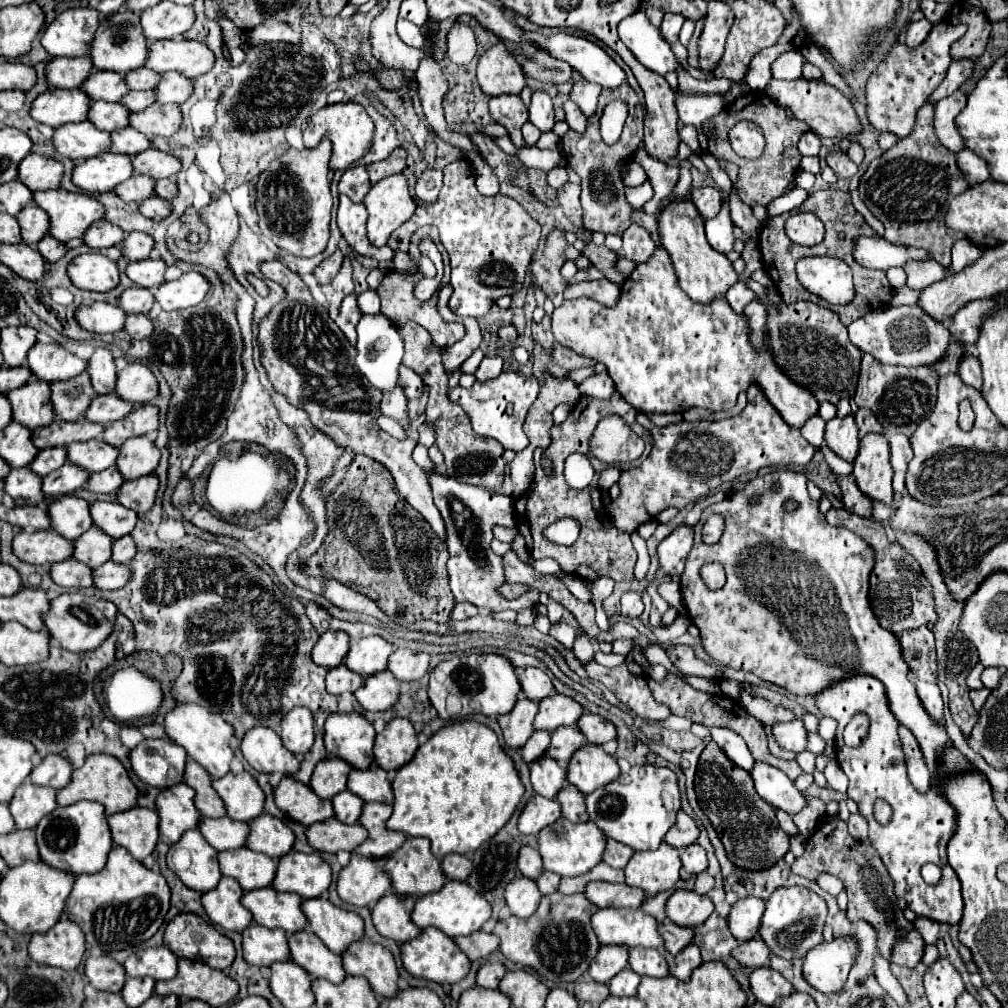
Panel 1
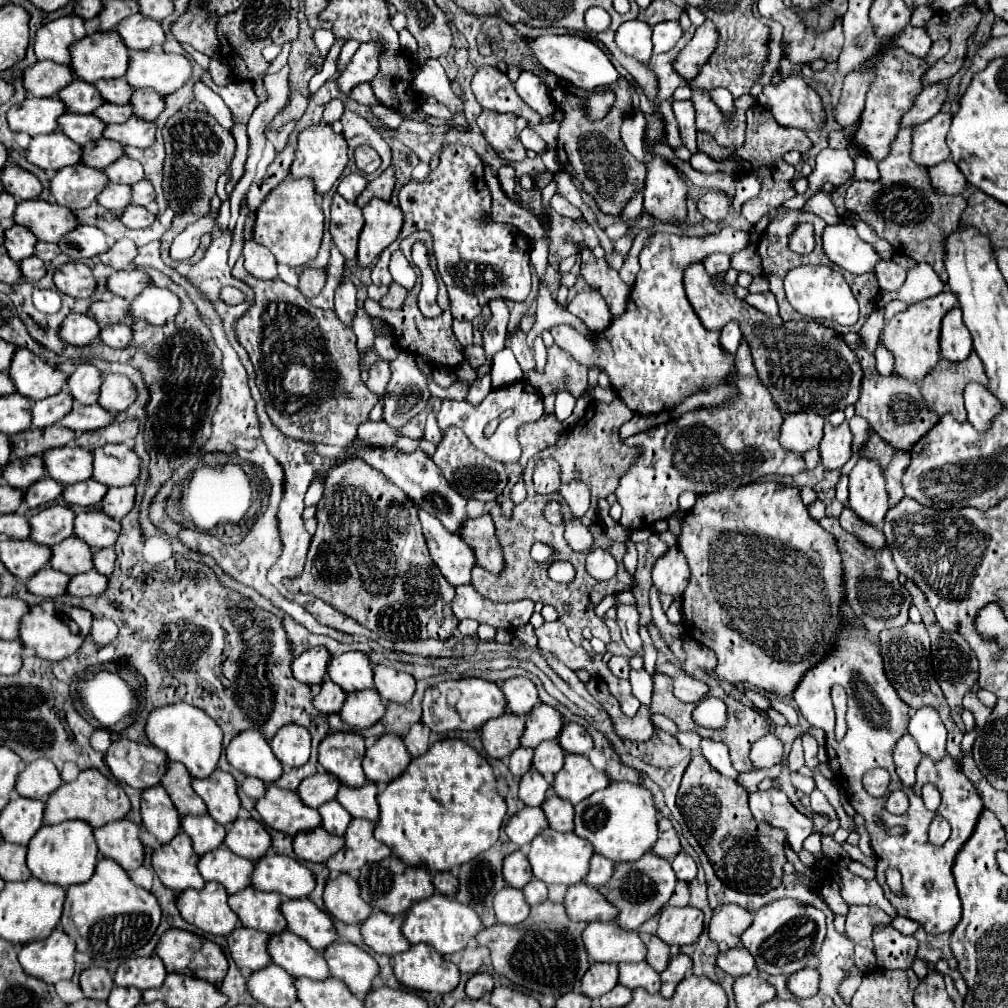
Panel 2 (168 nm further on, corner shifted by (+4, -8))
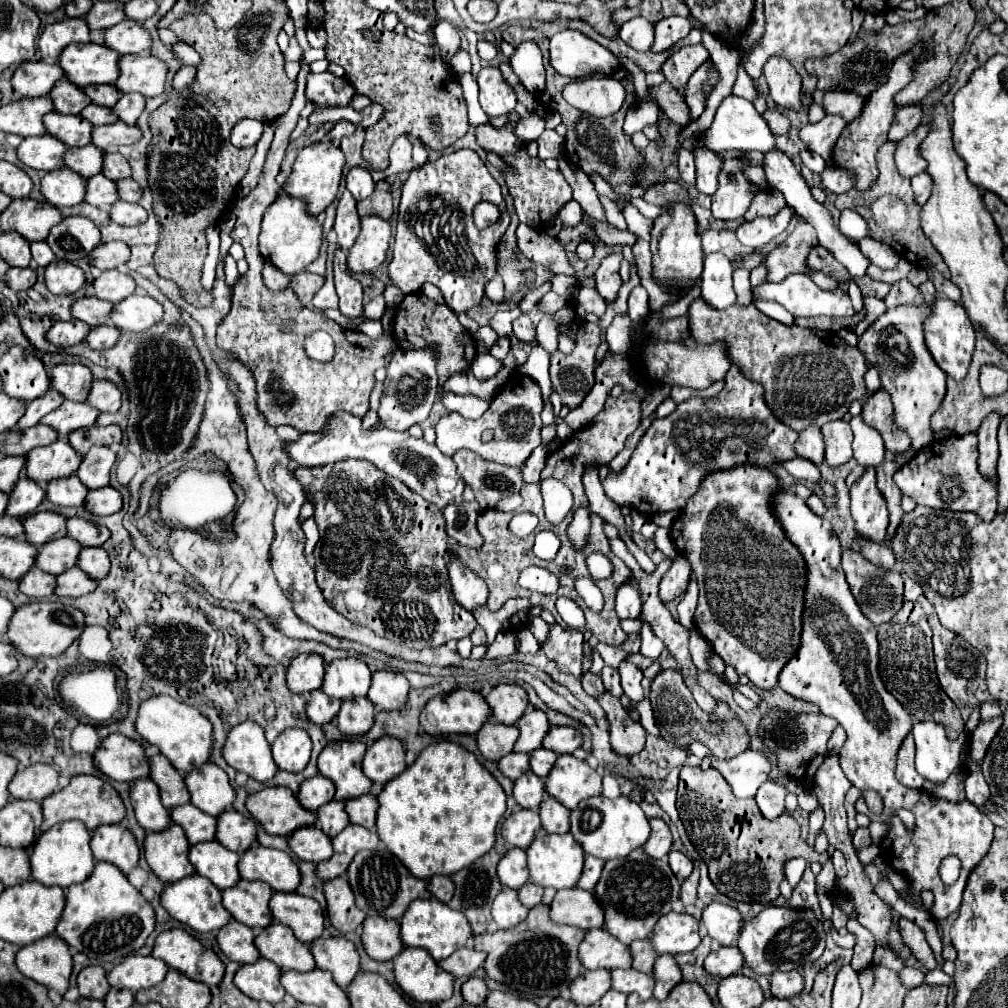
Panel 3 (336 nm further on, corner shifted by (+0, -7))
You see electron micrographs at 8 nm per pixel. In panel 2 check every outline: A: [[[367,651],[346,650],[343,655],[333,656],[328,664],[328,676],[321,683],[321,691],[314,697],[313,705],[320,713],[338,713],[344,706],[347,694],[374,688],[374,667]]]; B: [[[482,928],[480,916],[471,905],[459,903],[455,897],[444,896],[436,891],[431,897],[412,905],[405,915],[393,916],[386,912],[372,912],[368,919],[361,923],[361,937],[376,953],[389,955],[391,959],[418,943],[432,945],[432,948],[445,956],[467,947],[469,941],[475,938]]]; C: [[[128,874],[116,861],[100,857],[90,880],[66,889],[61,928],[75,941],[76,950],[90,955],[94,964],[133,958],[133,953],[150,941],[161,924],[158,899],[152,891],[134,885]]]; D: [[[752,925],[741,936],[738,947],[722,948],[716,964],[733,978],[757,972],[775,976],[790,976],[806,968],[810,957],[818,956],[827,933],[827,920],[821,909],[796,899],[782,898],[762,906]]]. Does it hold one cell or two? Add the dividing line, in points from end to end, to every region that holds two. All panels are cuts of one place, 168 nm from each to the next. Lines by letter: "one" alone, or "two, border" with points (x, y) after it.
A: two, border (327, 678), (331, 678), (346, 694)
B: two, border (404, 915), (401, 932), (411, 944)
C: one
D: two, border (740, 944), (754, 959), (757, 971)

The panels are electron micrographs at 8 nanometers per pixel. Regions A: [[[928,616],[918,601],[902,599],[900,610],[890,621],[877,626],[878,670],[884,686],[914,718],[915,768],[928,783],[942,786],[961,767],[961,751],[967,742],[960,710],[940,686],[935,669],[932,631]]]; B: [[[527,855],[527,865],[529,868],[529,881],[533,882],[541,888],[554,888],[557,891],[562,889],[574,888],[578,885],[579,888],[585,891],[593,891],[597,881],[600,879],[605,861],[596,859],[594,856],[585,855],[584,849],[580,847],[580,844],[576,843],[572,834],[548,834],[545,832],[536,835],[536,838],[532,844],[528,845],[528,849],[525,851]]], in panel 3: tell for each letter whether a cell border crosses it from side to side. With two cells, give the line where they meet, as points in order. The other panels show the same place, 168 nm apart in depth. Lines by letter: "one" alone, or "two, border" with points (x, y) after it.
A: two, border (914, 720), (939, 723), (944, 728), (945, 735), (952, 740), (963, 736)
B: two, border (585, 855), (580, 875), (576, 880), (577, 884)

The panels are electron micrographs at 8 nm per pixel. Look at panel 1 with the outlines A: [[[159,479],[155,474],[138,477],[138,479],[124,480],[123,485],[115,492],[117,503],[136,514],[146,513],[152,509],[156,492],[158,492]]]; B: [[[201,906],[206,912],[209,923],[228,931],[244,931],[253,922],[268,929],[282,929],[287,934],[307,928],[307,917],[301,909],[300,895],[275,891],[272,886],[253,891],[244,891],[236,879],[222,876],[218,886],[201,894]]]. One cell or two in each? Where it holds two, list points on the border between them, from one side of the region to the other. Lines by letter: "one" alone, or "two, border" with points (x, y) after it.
A: one
B: two, border (245, 891), (241, 895), (240, 903), (250, 913), (253, 921)

